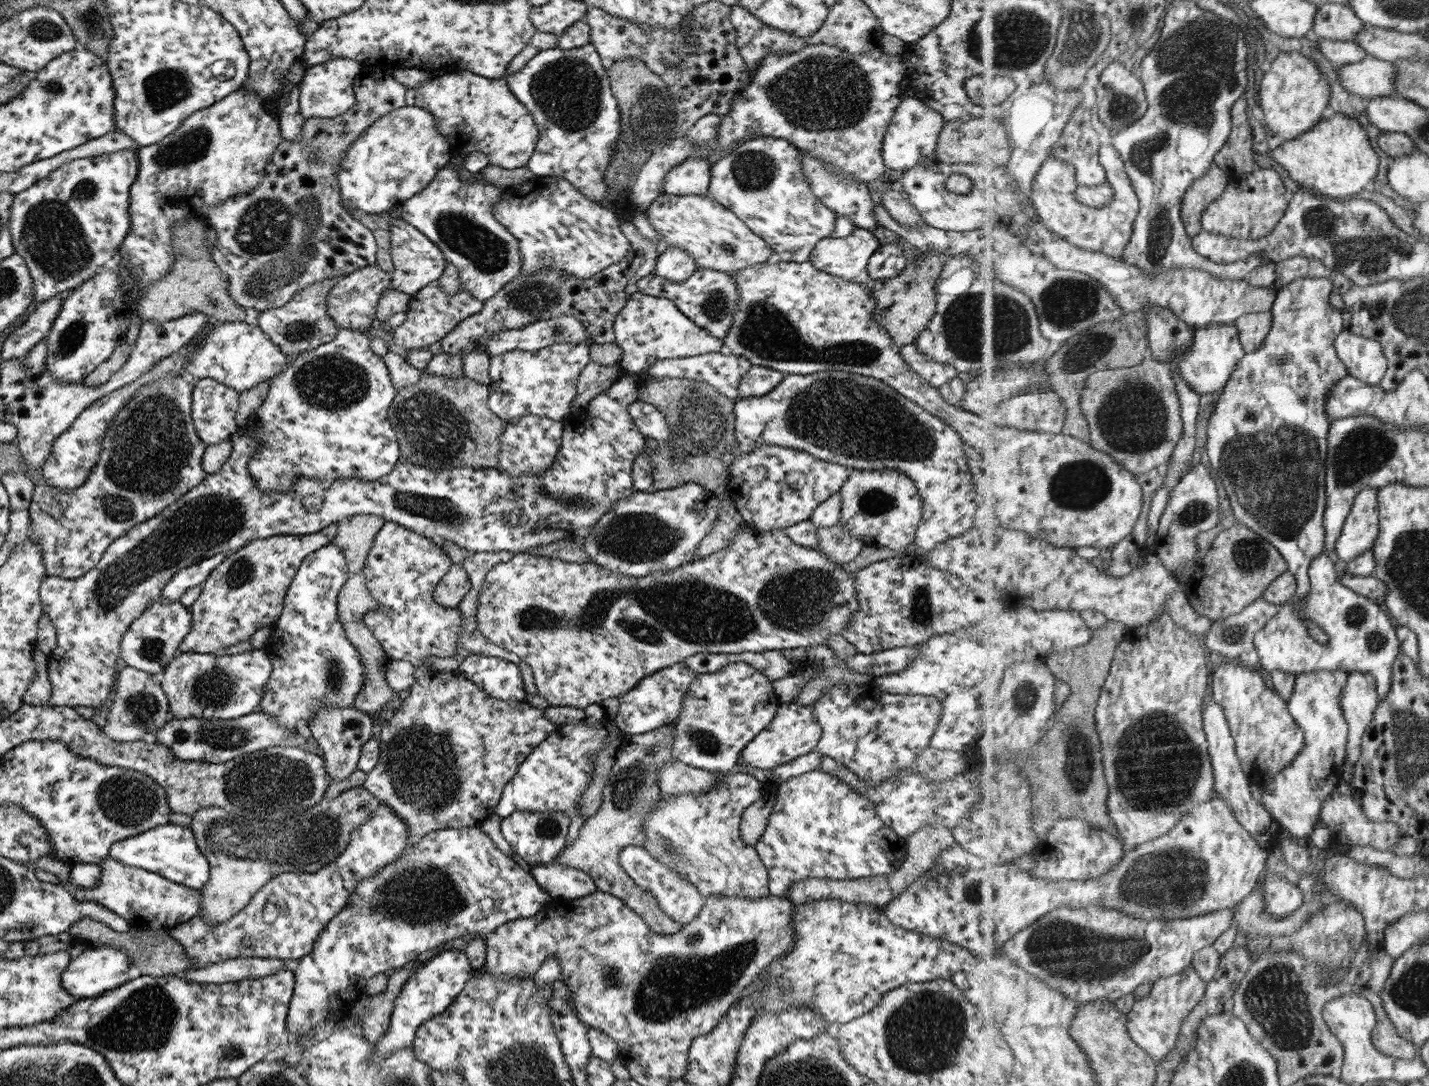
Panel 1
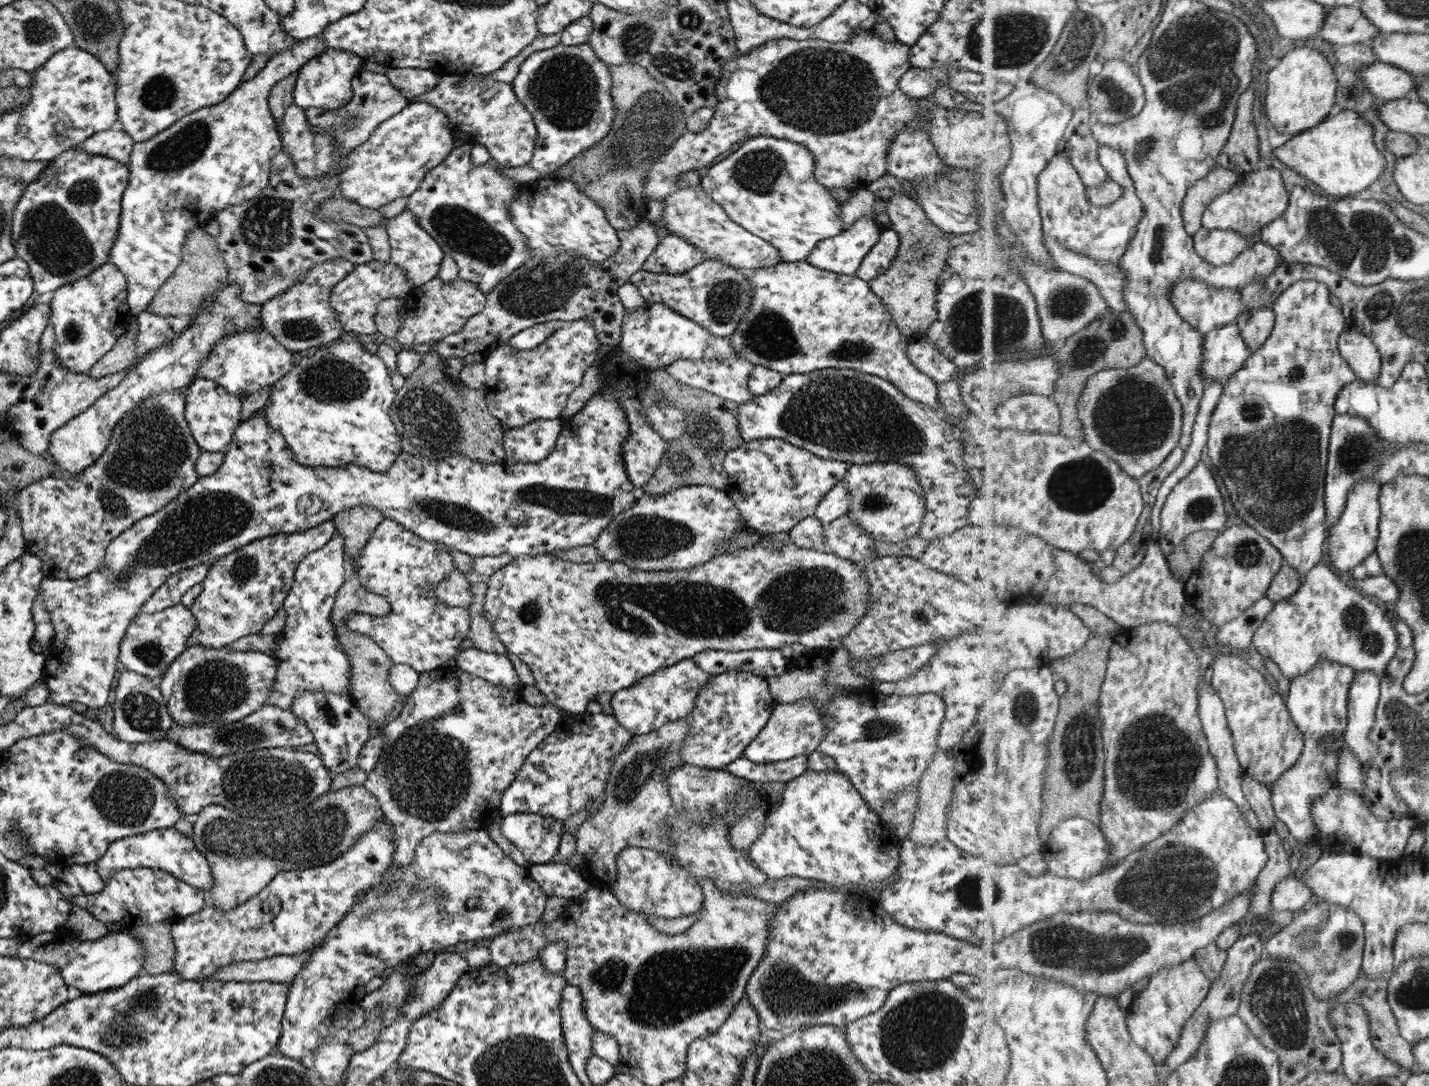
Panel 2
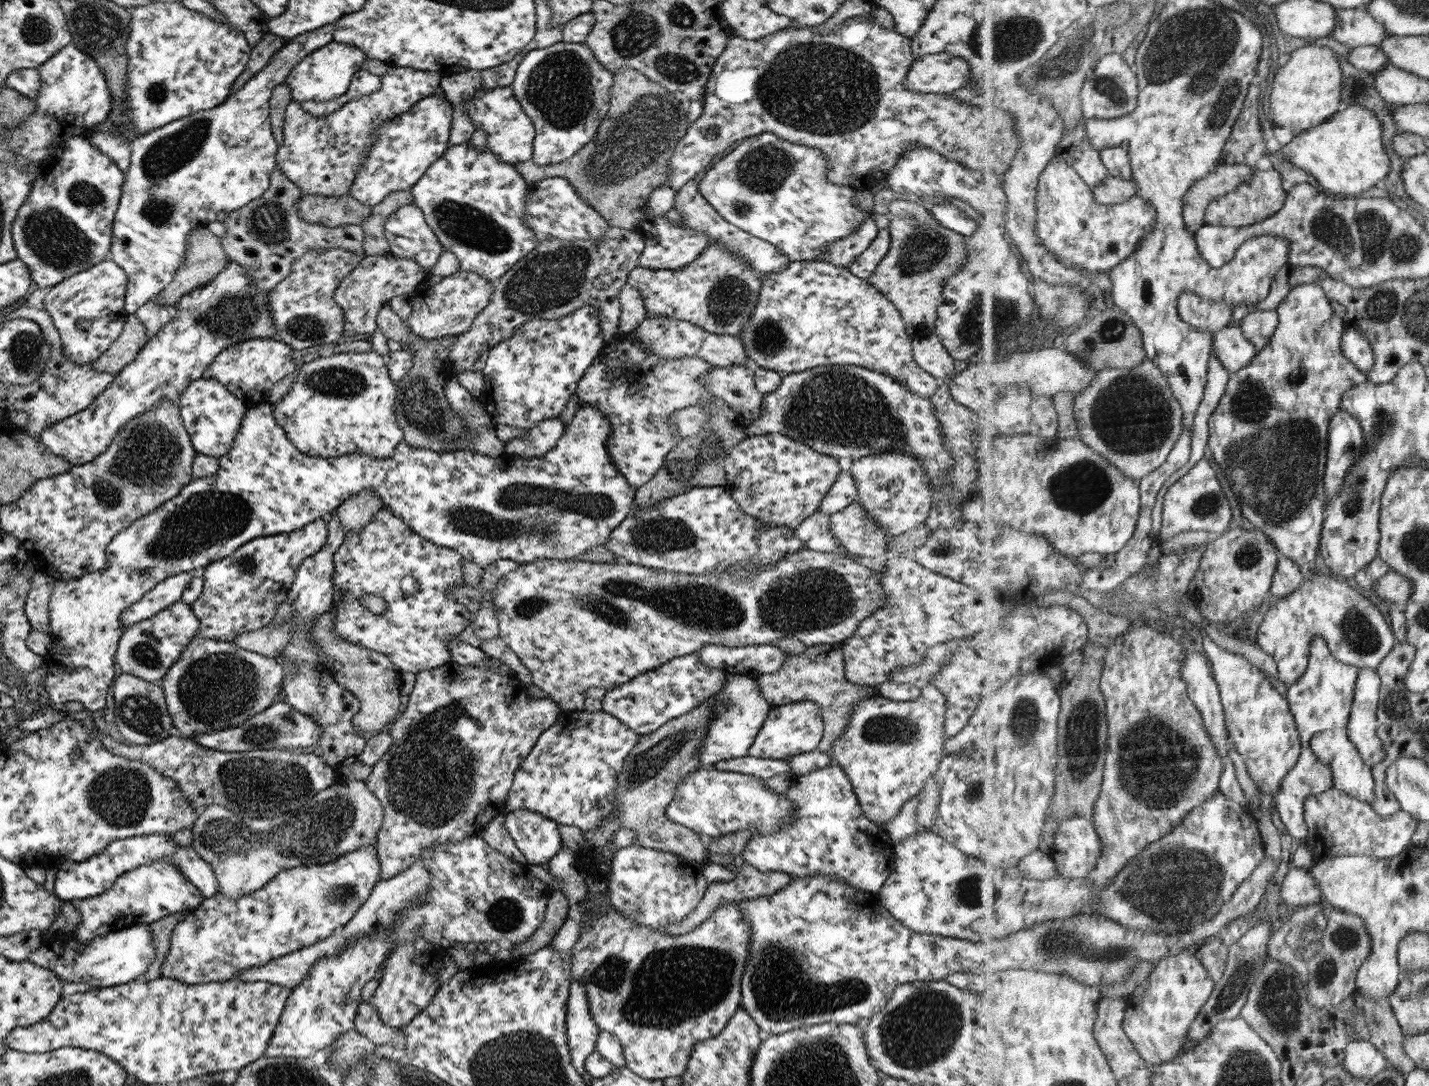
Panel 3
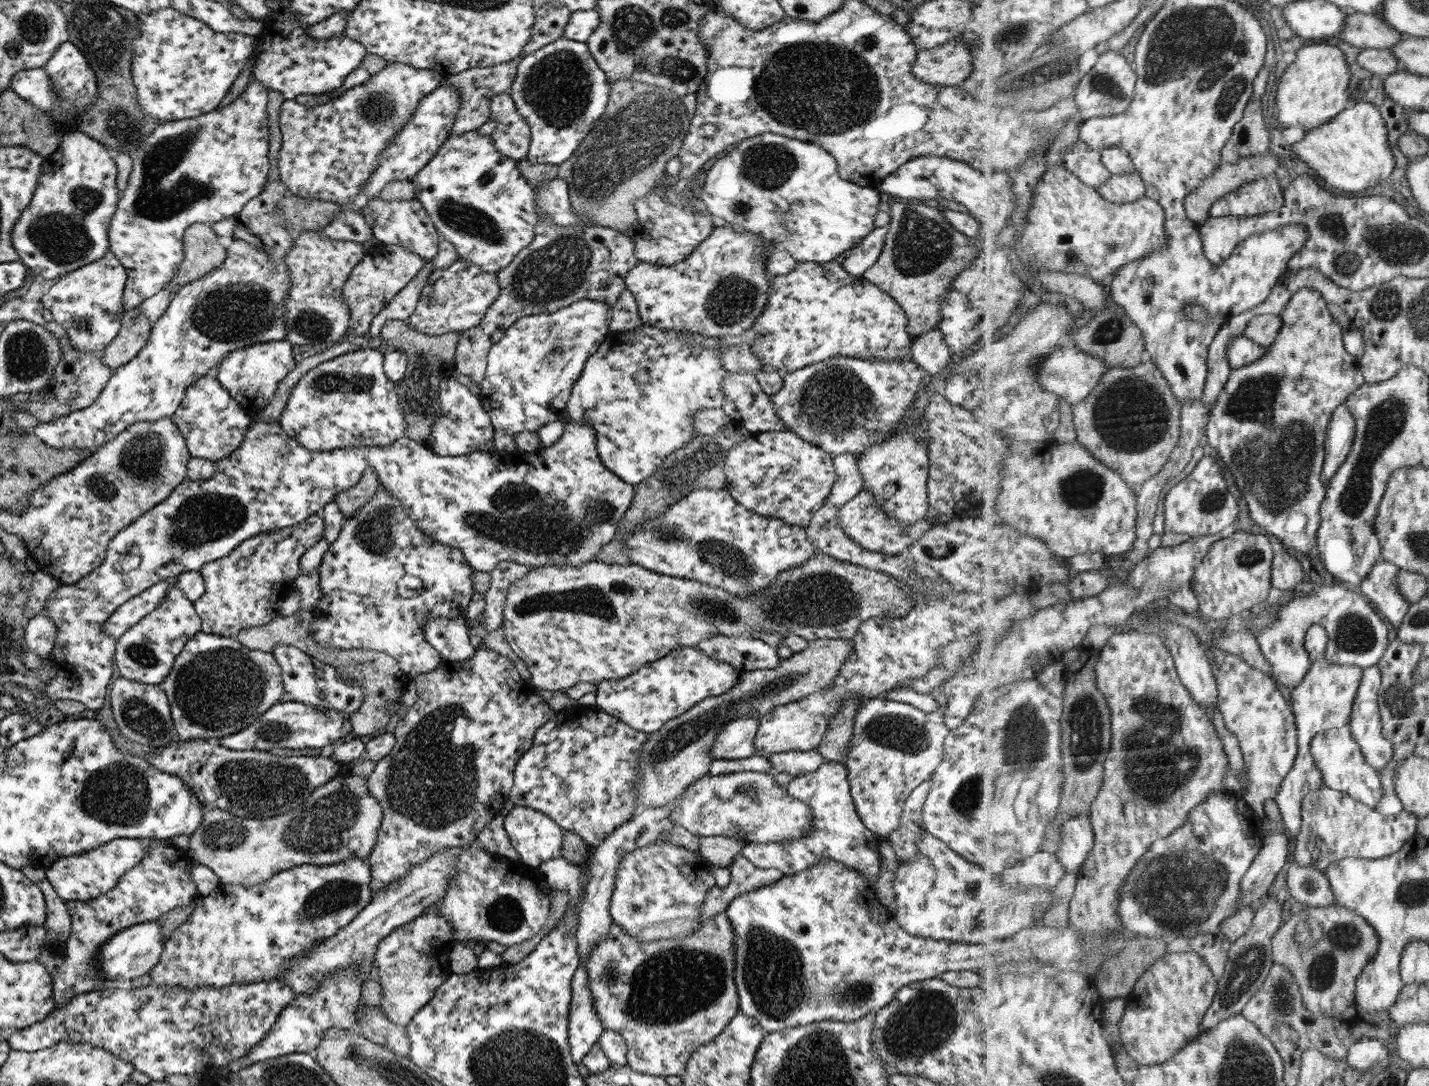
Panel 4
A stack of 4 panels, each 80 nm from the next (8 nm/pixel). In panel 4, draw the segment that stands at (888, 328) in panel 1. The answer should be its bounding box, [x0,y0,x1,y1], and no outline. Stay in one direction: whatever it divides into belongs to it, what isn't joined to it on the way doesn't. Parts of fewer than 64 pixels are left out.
[861,199,986,339]

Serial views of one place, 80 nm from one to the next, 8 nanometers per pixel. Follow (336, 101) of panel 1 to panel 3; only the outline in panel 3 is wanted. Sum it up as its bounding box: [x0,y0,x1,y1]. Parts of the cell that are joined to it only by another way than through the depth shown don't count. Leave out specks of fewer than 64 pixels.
[282,40,364,101]

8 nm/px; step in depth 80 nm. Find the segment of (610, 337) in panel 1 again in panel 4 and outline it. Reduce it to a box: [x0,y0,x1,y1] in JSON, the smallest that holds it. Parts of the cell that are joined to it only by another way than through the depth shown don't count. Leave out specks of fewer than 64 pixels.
[453,219,638,387]

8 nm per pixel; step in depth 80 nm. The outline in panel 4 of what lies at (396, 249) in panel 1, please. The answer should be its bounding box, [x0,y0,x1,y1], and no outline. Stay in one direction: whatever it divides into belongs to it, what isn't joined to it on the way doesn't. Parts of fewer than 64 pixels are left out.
[361,197,439,260]

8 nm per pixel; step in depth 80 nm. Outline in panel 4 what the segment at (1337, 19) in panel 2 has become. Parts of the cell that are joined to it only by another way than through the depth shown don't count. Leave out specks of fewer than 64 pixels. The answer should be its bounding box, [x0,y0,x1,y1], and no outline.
[1340,11,1404,50]

